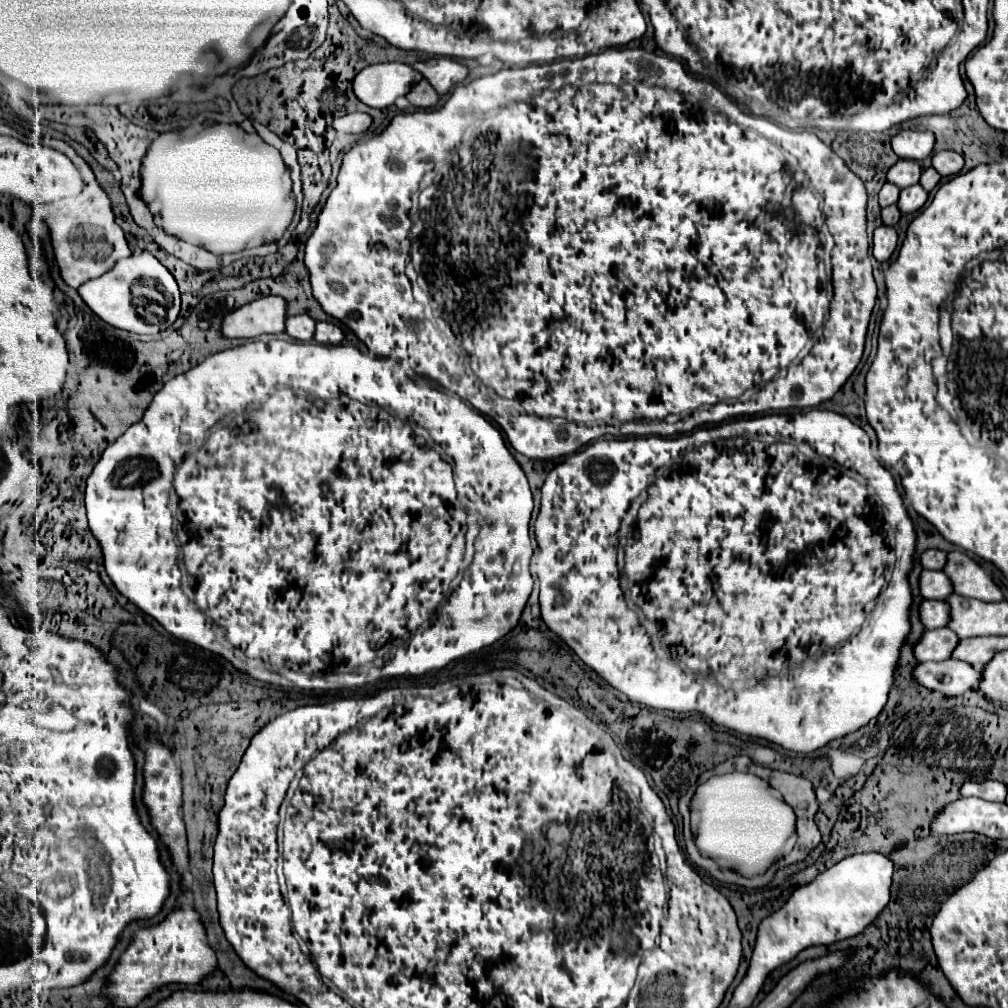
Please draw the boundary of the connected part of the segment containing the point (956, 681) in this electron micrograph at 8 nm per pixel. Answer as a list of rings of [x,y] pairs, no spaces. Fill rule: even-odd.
[[[944,660],[944,662],[922,662],[916,666],[914,676],[920,684],[930,690],[940,690],[946,696],[960,696],[968,690],[978,688],[982,682],[982,672],[972,664],[962,660]]]

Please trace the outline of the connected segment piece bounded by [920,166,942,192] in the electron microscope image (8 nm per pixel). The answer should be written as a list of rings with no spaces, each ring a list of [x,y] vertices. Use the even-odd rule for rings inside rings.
[[[930,166],[930,168],[926,168],[926,170],[922,172],[922,178],[920,178],[920,184],[922,184],[922,186],[924,186],[926,190],[928,190],[928,192],[930,192],[930,190],[932,190],[932,188],[934,188],[934,186],[936,186],[936,184],[940,182],[940,178],[942,178],[942,176],[938,174],[938,170]]]

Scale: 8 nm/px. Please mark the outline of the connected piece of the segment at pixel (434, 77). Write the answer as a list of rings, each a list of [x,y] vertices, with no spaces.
[[[430,58],[420,60],[414,64],[418,72],[424,74],[424,78],[434,86],[438,94],[450,92],[450,88],[468,76],[468,68],[452,58]]]

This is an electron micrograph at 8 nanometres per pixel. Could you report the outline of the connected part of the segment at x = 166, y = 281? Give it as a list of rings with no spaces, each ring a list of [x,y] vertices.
[[[150,252],[124,258],[114,264],[104,276],[88,280],[78,288],[82,300],[110,326],[134,334],[158,334],[170,326],[180,314],[180,290],[166,266],[162,266]]]

